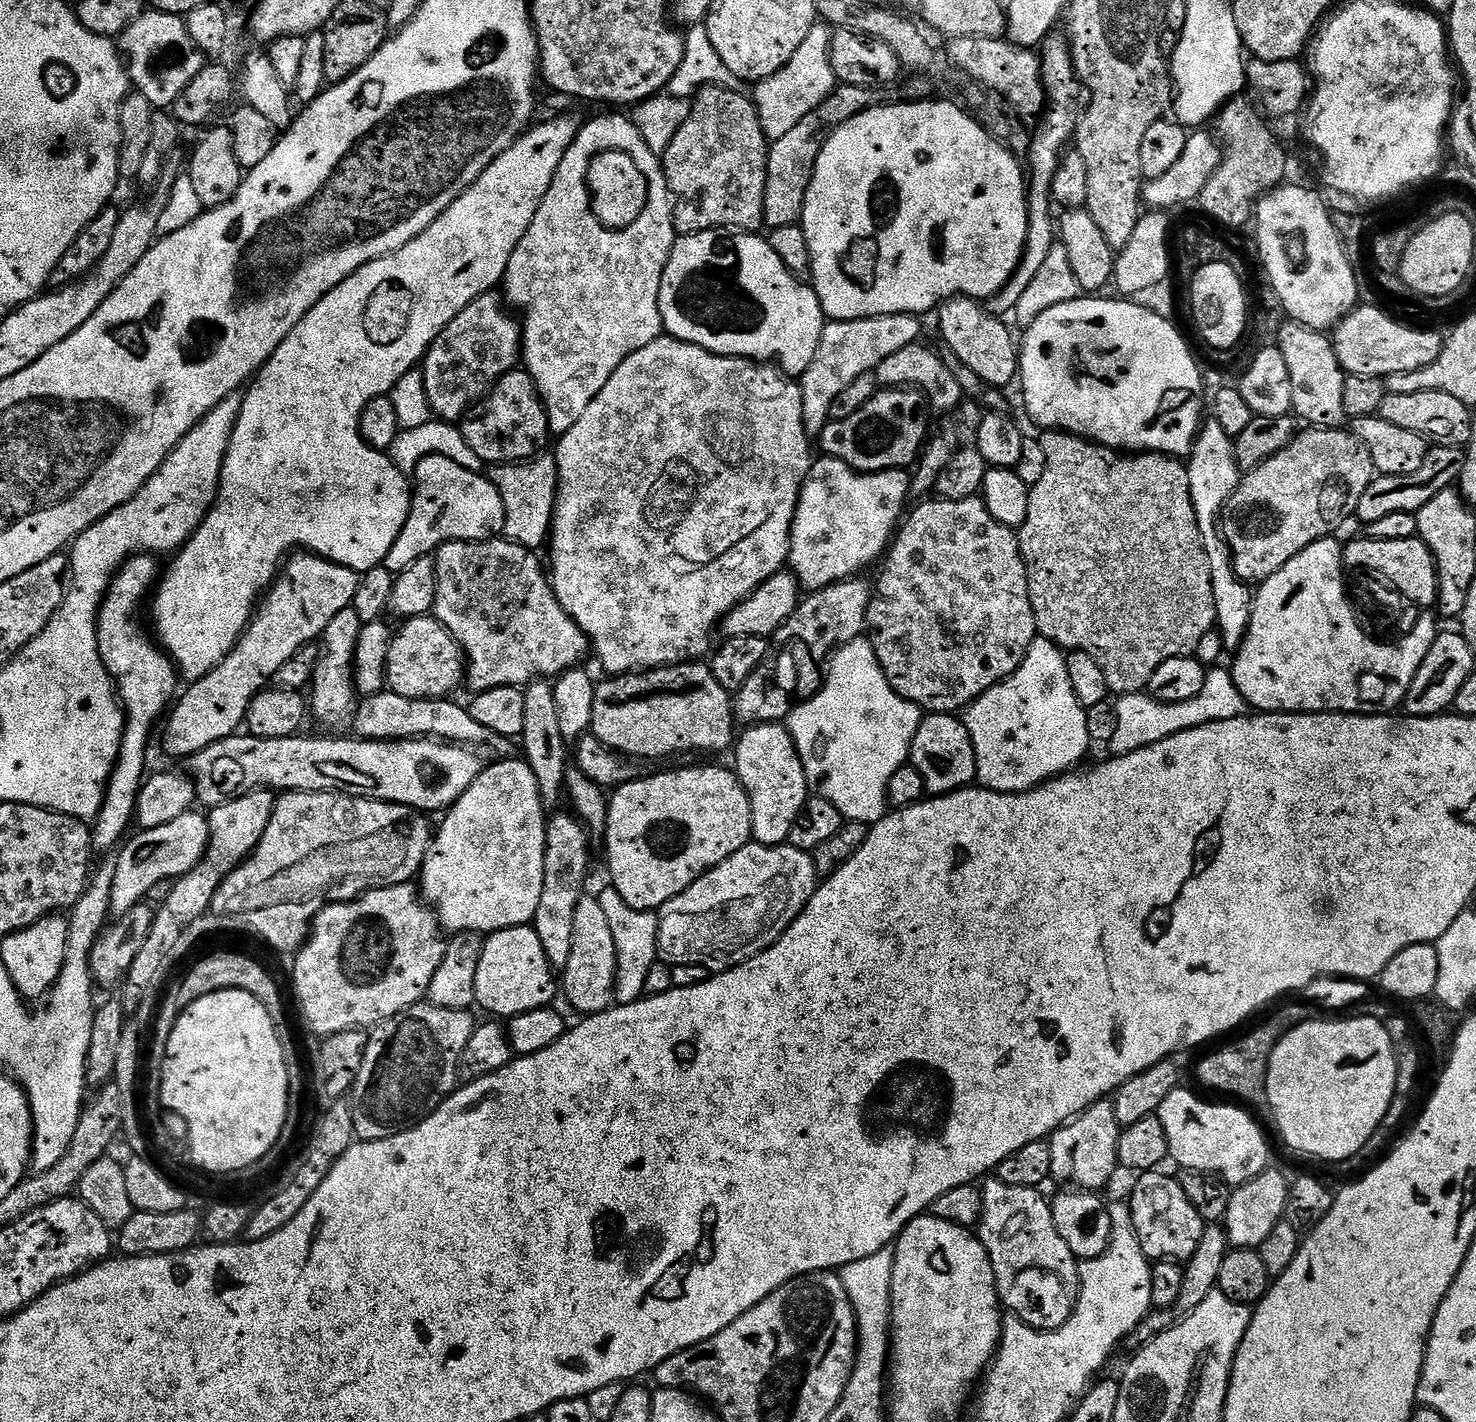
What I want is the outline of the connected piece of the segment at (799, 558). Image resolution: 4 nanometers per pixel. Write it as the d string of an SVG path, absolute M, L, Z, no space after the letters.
M817 459L808 471L808 480L800 491L788 547L790 571L800 581L801 589L826 590L831 584L839 584L863 573L860 571L876 559L879 561L885 555L905 515L904 503L908 496L910 497L910 476L907 471L856 472L841 460Z

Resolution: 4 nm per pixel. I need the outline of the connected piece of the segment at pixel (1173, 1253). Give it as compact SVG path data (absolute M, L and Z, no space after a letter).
M1153 1170L1143 1173L1140 1180L1132 1188L1132 1225L1140 1239L1142 1250L1149 1261L1175 1260L1186 1262L1198 1250L1204 1237L1206 1222L1194 1210L1190 1198L1186 1198L1186 1190L1182 1190L1179 1179L1175 1175L1167 1176L1164 1170Z

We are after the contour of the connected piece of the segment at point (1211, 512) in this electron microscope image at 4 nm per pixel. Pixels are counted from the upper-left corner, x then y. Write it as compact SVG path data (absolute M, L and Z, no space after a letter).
M1205 419L1192 442L1192 451L1186 463L1190 474L1190 498L1194 502L1198 530L1204 539L1206 558L1210 562L1216 603L1216 628L1225 649L1235 650L1244 641L1250 626L1254 592L1245 581L1236 579L1236 571L1232 568L1232 551L1222 535L1222 517L1242 479L1242 473L1236 461L1236 445L1233 437L1228 436L1226 430L1222 430L1221 424L1216 420Z

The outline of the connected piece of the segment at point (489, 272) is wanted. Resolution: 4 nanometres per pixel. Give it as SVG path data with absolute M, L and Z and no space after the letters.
M572 114L553 115L545 119L545 124L533 123L524 135L519 136L502 155L492 161L492 165L481 174L478 182L471 184L459 198L452 201L452 205L425 232L418 234L410 242L406 242L406 246L362 266L354 274L347 276L338 287L323 296L305 314L302 322L298 322L298 326L290 330L290 334L281 342L278 350L274 350L271 358L264 363L264 367L256 373L240 402L238 422L232 431L230 446L222 466L220 489L216 492L216 501L208 511L208 516L198 526L196 533L186 541L183 548L175 553L176 561L159 577L154 595L150 600L152 624L156 627L155 639L160 647L171 656L177 673L183 679L185 676L185 681L195 682L202 679L206 674L213 672L232 653L241 634L247 630L262 597L277 579L281 571L280 563L283 562L287 552L292 552L295 548L305 548L306 551L312 552L308 554L313 557L332 566L341 564L342 567L356 572L355 574L363 574L371 568L381 567L387 561L390 550L398 534L402 534L402 526L406 526L406 518L410 514L412 484L409 477L393 462L391 455L385 454L381 449L372 448L364 441L360 434L362 414L367 410L368 404L374 402L374 398L389 395L392 387L401 383L423 361L428 347L436 341L438 334L442 334L444 327L458 313L466 310L466 306L470 306L470 302L474 302L482 294L493 291L503 281L504 271L518 242L522 242L526 230L530 230L530 222L534 222L534 214L538 214L538 206L542 206L542 198L546 198L546 190L550 190L550 182L554 182L554 174L562 158L566 158L566 150L570 150L570 146L575 142L581 130L581 121L576 121L573 116Z

